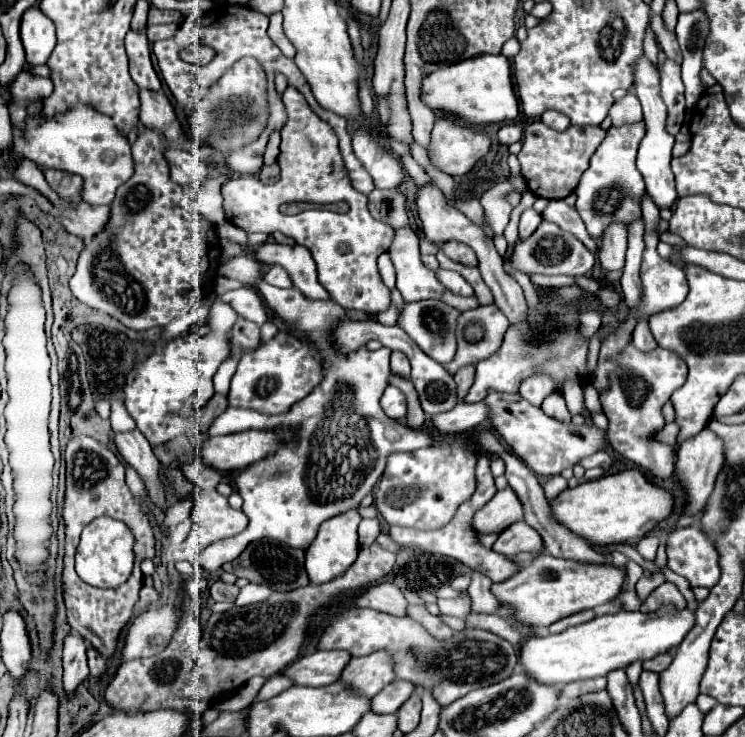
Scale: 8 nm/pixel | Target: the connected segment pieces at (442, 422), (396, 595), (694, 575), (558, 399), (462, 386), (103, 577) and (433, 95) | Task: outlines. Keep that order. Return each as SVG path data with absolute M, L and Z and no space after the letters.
M458 403L454 409L446 413L438 413L430 417L430 423L440 433L462 433L466 429L472 429L488 419L488 407L484 403Z
M382 581L378 585L372 585L370 589L360 591L360 595L354 597L354 603L358 607L372 607L390 615L404 615L408 605L400 589L390 581Z
M698 527L676 529L666 541L668 569L686 577L692 587L714 587L718 583L718 553Z
M552 393L552 395L546 397L546 401L542 403L542 411L544 411L546 415L558 419L558 421L566 421L566 423L570 423L570 419L572 419L570 411L566 409L564 397L558 395L558 393Z
M464 365L462 369L458 369L458 373L454 375L454 381L458 385L458 401L466 395L466 391L470 389L472 381L474 381L474 373L476 373L476 367L474 365Z
M98 517L82 531L76 551L76 573L92 587L120 587L128 581L134 567L134 535L124 521L111 517Z
M478 55L426 75L422 79L422 101L432 111L444 111L466 125L500 123L518 117L510 61L504 55Z

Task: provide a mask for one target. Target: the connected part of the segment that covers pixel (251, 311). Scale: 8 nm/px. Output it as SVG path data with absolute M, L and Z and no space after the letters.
M242 285L240 289L228 291L228 293L222 295L222 301L226 301L240 317L244 317L248 321L254 321L256 325L266 323L264 303L262 303L260 295L252 287Z

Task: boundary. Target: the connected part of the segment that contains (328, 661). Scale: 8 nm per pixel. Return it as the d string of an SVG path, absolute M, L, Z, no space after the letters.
M316 651L290 663L282 671L282 675L292 679L296 685L322 687L338 681L348 661L350 661L348 651Z

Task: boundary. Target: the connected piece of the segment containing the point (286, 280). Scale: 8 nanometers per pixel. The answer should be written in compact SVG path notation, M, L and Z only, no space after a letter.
M274 265L268 273L264 273L264 281L270 283L270 285L276 285L276 287L292 287L288 273L278 265Z

